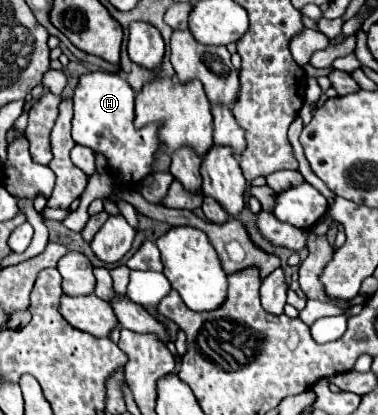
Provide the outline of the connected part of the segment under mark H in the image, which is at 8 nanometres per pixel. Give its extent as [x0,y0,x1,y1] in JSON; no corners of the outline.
[72,70,160,184]

